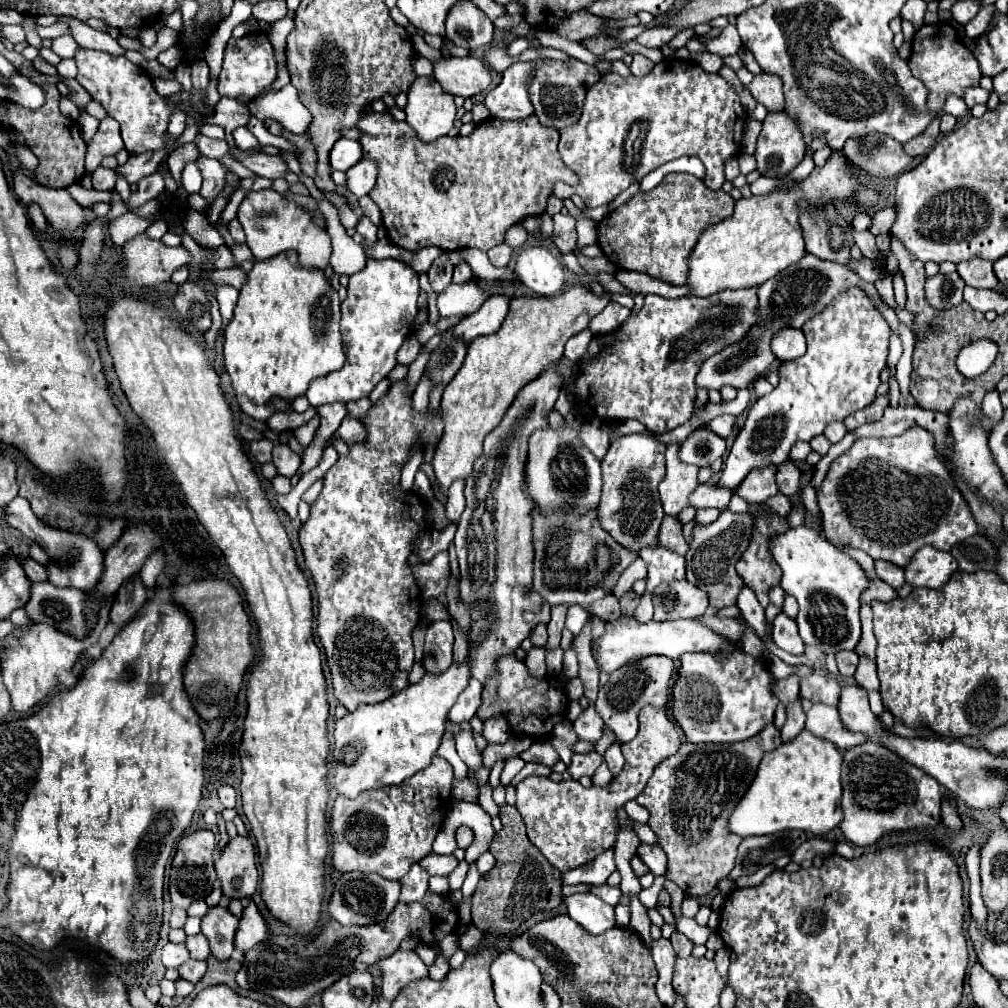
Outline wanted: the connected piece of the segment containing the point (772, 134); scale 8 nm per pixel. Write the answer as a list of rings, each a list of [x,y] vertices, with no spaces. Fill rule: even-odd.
[[[786,112],[768,114],[756,144],[756,170],[766,178],[790,174],[806,154],[802,132]]]

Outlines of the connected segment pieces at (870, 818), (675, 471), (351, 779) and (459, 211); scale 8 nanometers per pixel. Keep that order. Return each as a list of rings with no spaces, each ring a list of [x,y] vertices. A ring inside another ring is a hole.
[[[866,742],[844,752],[842,788],[844,820],[840,828],[854,846],[874,846],[884,834],[914,832],[940,824],[940,784],[878,742]]]
[[[670,444],[666,450],[666,476],[660,482],[660,502],[664,506],[664,514],[676,516],[682,508],[686,508],[688,496],[698,486],[698,466],[684,464],[678,458],[678,444]]]
[[[470,656],[464,662],[452,662],[442,674],[424,674],[416,684],[394,694],[380,704],[362,704],[354,712],[336,720],[332,782],[342,796],[356,798],[364,790],[398,786],[412,774],[430,766],[440,746],[448,710],[470,680]]]
[[[388,112],[362,114],[358,128],[362,130],[360,144],[364,158],[378,162],[378,180],[370,198],[382,212],[388,238],[404,250],[420,250],[426,246],[438,246],[442,250],[482,248],[490,250],[504,242],[504,234],[510,226],[532,214],[544,214],[546,202],[552,196],[552,188],[558,180],[576,186],[578,176],[566,168],[558,154],[558,130],[546,128],[536,116],[521,120],[488,118],[468,136],[442,136],[434,142],[422,142],[410,126],[396,122]]]

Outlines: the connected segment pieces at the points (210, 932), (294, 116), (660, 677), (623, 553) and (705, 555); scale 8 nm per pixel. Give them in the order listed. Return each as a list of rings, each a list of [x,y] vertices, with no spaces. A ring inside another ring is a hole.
[[[214,906],[202,918],[202,934],[210,942],[210,952],[216,960],[228,960],[234,950],[234,934],[238,918],[226,906]]]
[[[286,84],[278,92],[268,92],[264,100],[252,100],[248,108],[250,114],[258,120],[264,122],[272,118],[292,134],[304,134],[308,122],[312,120],[312,114],[308,114],[306,108],[300,104],[296,88],[292,84]]]
[[[646,656],[638,662],[630,662],[610,674],[606,686],[600,688],[596,700],[596,712],[602,716],[604,724],[614,730],[620,742],[630,742],[638,732],[638,712],[646,704],[666,706],[670,702],[670,690],[674,688],[674,678],[678,678],[678,668],[674,660],[666,656]]]
[[[532,508],[532,544],[534,544],[534,586],[532,590],[538,592],[548,604],[580,604],[588,608],[590,602],[600,600],[610,594],[614,584],[618,582],[620,574],[638,558],[638,554],[630,554],[630,550],[618,546],[610,534],[606,534],[598,526],[598,512],[596,508],[582,518],[558,518],[552,514],[546,518]],[[582,576],[598,576],[596,584],[588,588],[580,588],[578,582]]]
[[[722,510],[718,520],[712,522],[710,526],[694,528],[690,550],[686,554],[686,580],[690,584],[698,586],[700,590],[704,590],[714,608],[726,608],[726,606],[736,604],[736,598],[738,598],[744,582],[736,574],[734,566],[750,544],[752,526],[754,526],[754,514],[752,512],[734,514],[734,512]]]

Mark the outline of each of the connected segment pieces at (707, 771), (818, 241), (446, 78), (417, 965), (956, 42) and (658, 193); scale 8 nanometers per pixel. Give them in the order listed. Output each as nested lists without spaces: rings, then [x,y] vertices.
[[[770,722],[756,738],[734,744],[682,744],[678,754],[654,768],[650,782],[636,802],[650,812],[648,826],[658,834],[662,850],[668,854],[668,874],[684,894],[706,896],[716,882],[734,868],[742,838],[728,830],[728,818],[742,794],[750,788],[762,756],[782,744],[780,730]]]
[[[832,206],[818,210],[818,214],[802,214],[800,224],[804,230],[806,250],[816,258],[846,264],[854,244],[848,222]]]
[[[474,56],[450,58],[450,60],[442,58],[434,62],[434,78],[442,84],[446,92],[462,98],[482,94],[492,82],[488,64]]]
[[[398,950],[390,958],[380,960],[378,966],[382,970],[382,996],[386,1000],[394,1000],[410,982],[428,976],[426,964],[418,958],[414,950]]]
[[[924,26],[918,28],[912,40],[912,56],[908,58],[908,66],[912,74],[928,88],[928,106],[932,114],[942,112],[942,106],[950,94],[962,98],[964,90],[970,86],[980,86],[982,78],[976,58],[962,44],[962,40],[956,38],[954,30],[928,30]]]
[[[668,174],[654,190],[636,192],[630,200],[598,222],[598,246],[604,256],[622,270],[644,272],[662,282],[684,286],[688,278],[688,256],[702,230],[728,218],[736,200],[724,190],[710,190],[692,174]]]

